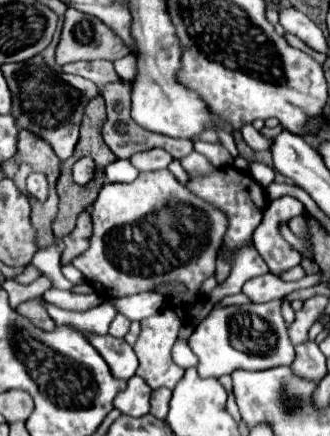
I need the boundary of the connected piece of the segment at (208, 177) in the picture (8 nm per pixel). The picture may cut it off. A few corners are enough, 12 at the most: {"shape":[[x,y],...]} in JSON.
{"shape":[[181,160],[185,186],[227,216],[221,256],[231,274],[213,304],[269,268],[253,246],[267,208],[249,172]]}

